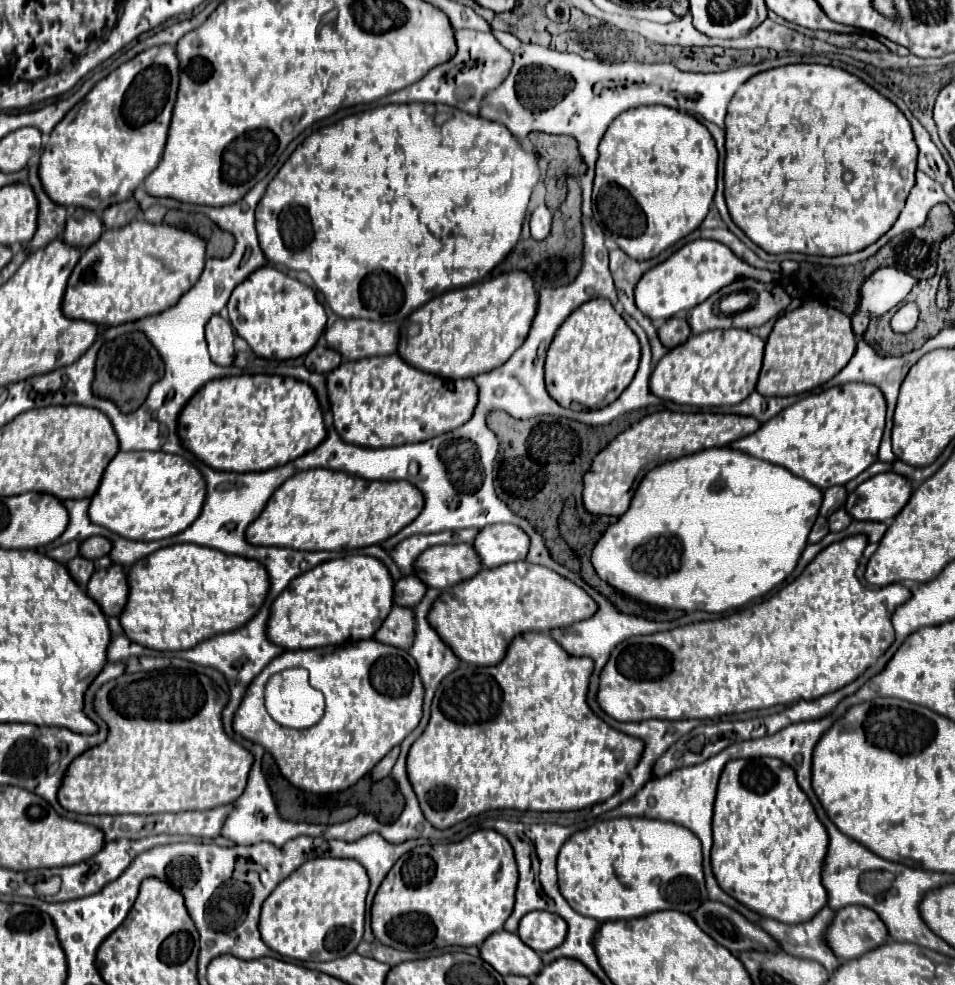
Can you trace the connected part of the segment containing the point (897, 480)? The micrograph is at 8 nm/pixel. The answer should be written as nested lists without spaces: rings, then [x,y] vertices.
[[[884,472],[884,474],[876,474],[872,478],[868,478],[866,482],[862,482],[846,500],[846,510],[848,514],[852,514],[854,520],[874,520],[874,522],[884,522],[888,518],[894,518],[900,514],[900,510],[908,504],[912,496],[912,482],[896,472]]]

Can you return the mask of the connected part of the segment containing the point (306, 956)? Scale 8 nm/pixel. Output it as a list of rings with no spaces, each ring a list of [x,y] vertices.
[[[314,858],[276,886],[262,906],[262,940],[278,954],[296,960],[336,960],[352,954],[364,934],[370,878],[364,866],[348,858]]]

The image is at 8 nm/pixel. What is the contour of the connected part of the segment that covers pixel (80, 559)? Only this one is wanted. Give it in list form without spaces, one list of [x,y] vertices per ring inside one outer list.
[[[76,556],[76,558],[72,558],[66,566],[68,566],[70,574],[74,576],[74,580],[76,580],[82,588],[86,588],[88,580],[90,580],[90,576],[92,576],[92,572],[94,572],[94,562],[88,560],[88,558],[84,558],[84,556]]]

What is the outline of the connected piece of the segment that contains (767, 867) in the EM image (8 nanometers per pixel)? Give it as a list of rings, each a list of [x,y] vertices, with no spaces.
[[[778,758],[728,762],[718,784],[712,830],[712,870],[720,888],[756,914],[800,924],[828,904],[822,886],[828,832],[788,764]]]

